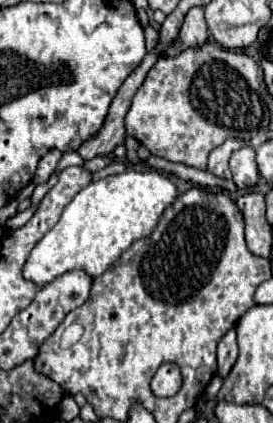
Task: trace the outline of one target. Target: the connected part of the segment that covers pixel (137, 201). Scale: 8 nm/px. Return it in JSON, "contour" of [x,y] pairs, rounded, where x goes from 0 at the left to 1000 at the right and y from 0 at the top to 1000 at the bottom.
{"contour":[[[458,404],[304,442],[231,494],[209,532],[121,584],[84,622],[84,655],[136,678],[165,678],[245,641],[311,641],[333,655],[370,650],[436,603],[575,532],[575,518],[648,466],[648,442],[582,404]]]}

